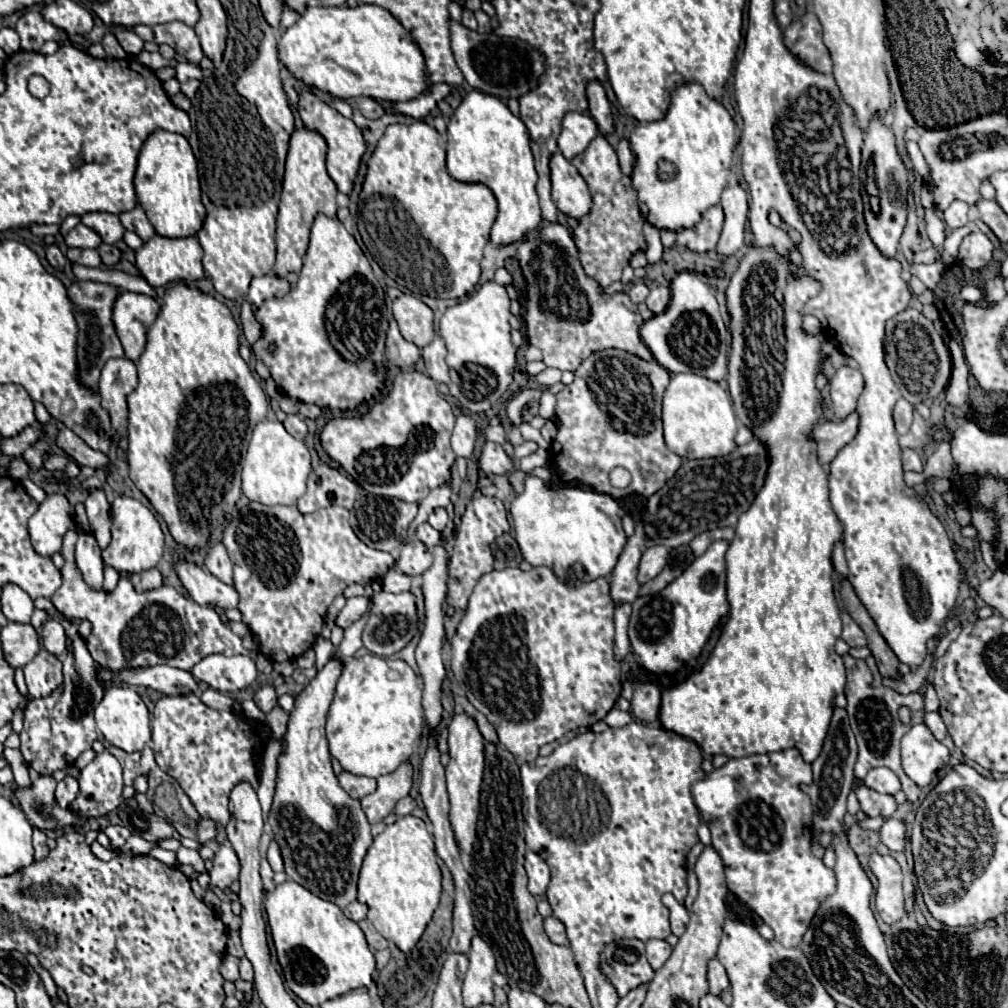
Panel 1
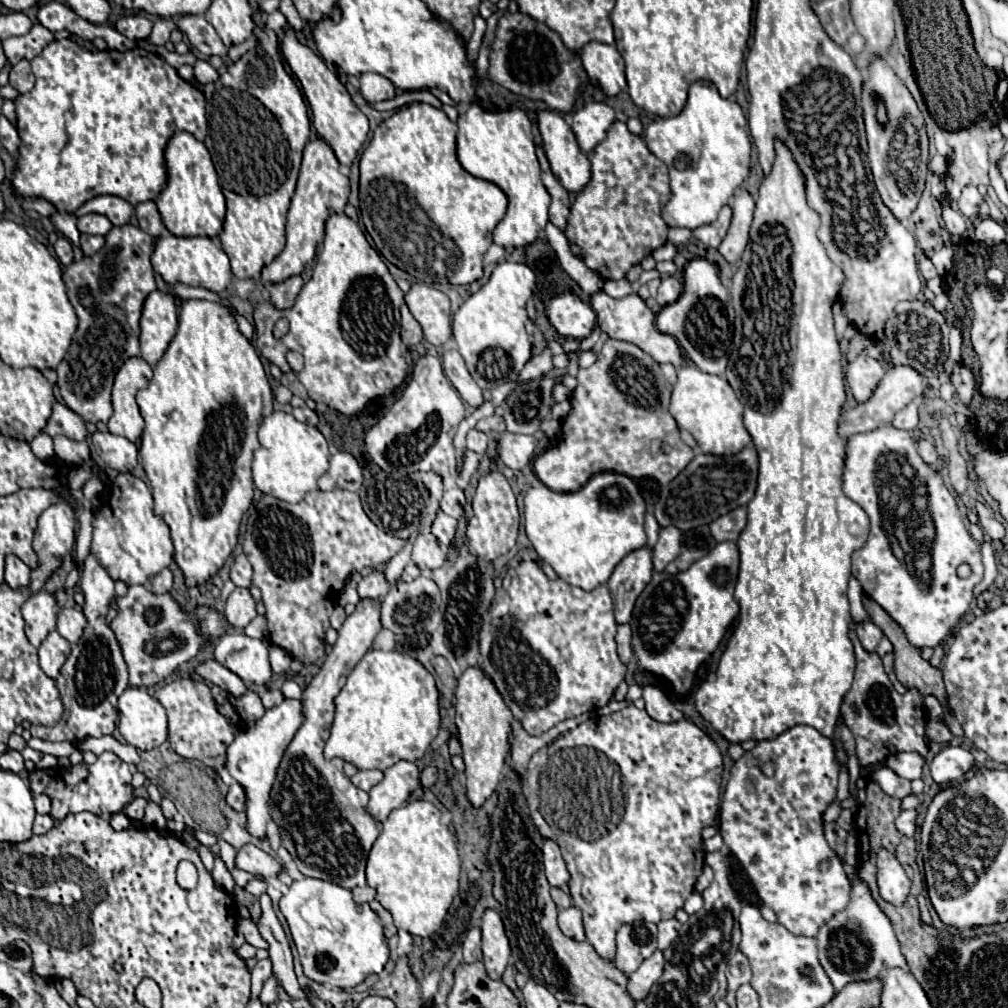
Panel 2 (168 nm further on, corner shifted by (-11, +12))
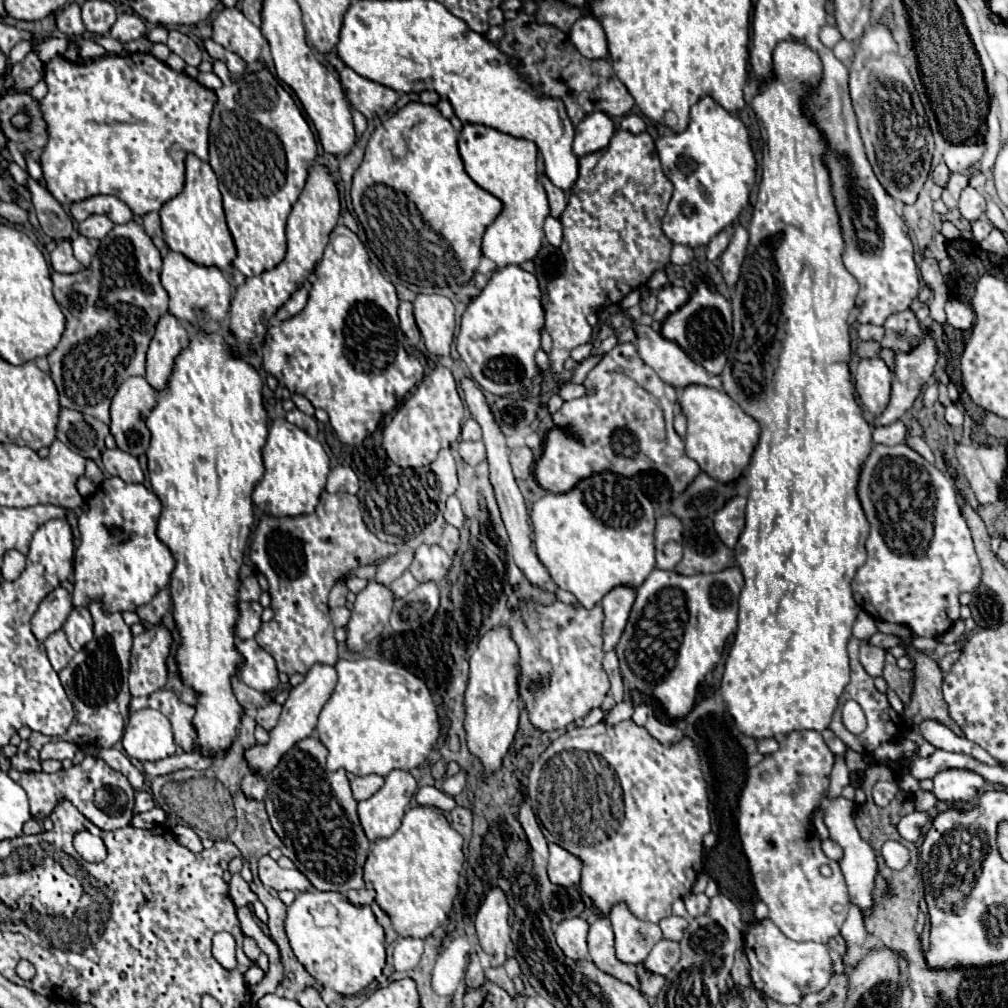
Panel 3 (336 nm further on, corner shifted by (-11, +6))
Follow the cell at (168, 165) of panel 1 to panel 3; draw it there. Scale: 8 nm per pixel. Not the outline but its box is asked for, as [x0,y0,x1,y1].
[160,155,234,267]

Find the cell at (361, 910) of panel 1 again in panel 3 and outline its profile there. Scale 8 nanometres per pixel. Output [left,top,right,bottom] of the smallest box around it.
[346,889,374,905]

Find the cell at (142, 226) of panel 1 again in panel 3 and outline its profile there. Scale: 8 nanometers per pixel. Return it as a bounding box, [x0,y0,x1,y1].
[142,211,168,251]

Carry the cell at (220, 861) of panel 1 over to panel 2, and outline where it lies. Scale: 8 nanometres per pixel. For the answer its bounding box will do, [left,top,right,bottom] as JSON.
[236,845,284,879]

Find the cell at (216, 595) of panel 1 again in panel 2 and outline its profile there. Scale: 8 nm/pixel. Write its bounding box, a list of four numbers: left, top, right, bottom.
[226,589,256,629]

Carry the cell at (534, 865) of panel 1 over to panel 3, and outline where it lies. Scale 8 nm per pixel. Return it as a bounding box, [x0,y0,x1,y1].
[548,843,582,887]

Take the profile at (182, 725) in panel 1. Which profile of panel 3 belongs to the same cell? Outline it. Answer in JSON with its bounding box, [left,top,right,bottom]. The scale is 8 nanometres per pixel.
[130,689,200,753]

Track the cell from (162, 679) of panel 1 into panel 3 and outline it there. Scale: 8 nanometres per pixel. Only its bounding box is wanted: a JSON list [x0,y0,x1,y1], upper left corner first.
[232,677,266,709]

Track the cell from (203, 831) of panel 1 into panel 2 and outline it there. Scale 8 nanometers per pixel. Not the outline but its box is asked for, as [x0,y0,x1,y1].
[226,783,246,809]

